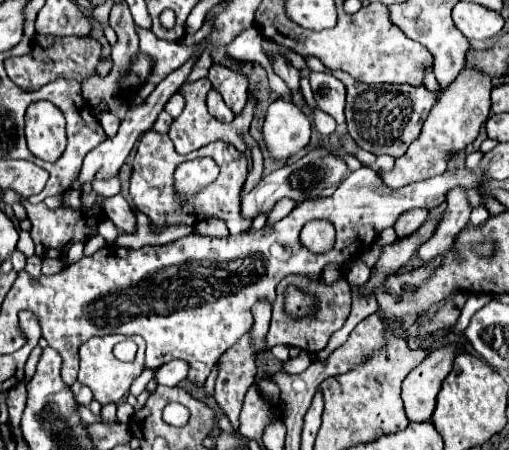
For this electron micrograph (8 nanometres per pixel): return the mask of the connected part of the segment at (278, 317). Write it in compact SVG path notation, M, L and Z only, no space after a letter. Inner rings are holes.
M338 279L334 285L324 285L322 281L318 283L308 283L304 287L306 293L312 293L318 301L316 301L316 317L288 317L288 313L284 313L284 297L276 297L276 303L274 303L274 311L272 311L272 323L270 323L270 331L266 335L266 349L274 347L274 345L288 345L288 347L298 347L306 353L316 353L320 349L326 347L330 335L334 331L338 331L344 321L348 319L350 315L350 303L352 303L352 289L350 289L350 283L346 279Z

